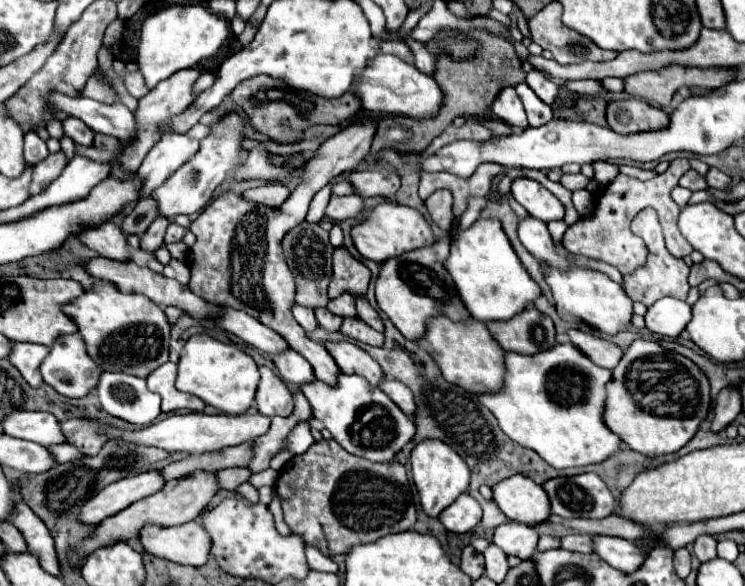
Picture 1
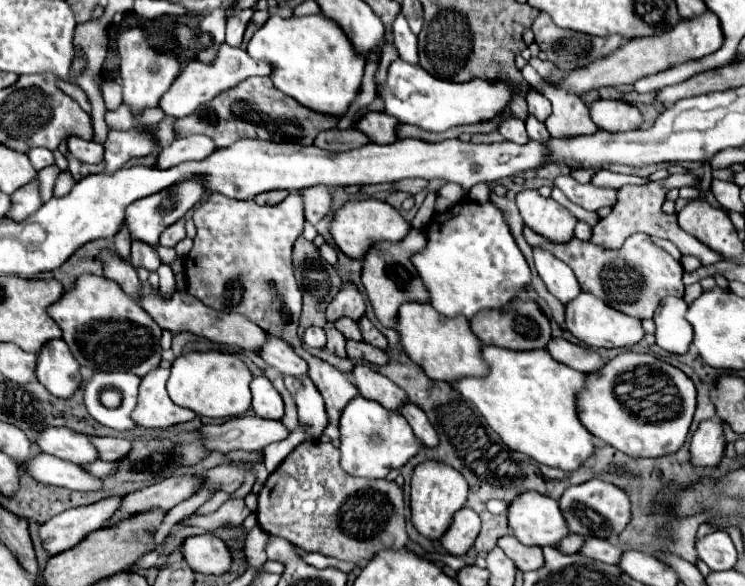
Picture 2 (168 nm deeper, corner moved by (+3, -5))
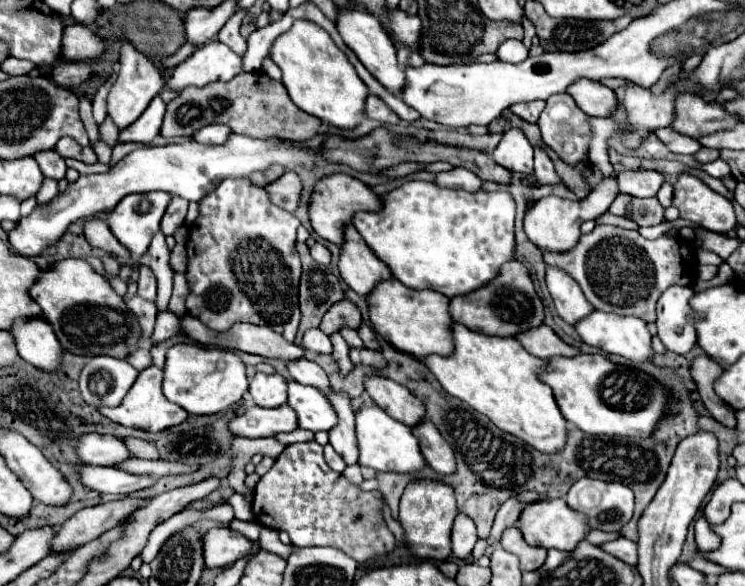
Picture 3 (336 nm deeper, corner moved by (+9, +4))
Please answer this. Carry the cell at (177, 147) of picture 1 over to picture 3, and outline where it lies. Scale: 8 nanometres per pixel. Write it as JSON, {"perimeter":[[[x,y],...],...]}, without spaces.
{"perimeter":[[[212,124],[212,126],[204,126],[200,132],[194,134],[196,142],[202,144],[224,144],[232,134],[232,128],[226,124]]]}

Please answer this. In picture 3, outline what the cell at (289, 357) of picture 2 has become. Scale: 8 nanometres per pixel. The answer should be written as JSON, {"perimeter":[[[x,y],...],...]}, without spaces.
{"perimeter":[[[302,358],[300,362],[290,362],[288,364],[288,370],[290,370],[290,374],[292,374],[292,378],[296,382],[306,384],[306,386],[314,386],[314,388],[318,388],[324,394],[330,392],[328,374],[316,362]]]}

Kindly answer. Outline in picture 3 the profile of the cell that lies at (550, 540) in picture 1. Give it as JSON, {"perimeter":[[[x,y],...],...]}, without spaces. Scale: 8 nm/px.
{"perimeter":[[[592,530],[592,534],[588,534],[588,538],[586,540],[590,540],[592,544],[606,544],[608,540],[616,540],[616,538],[620,538],[622,534],[620,532],[614,532],[614,534],[608,534],[608,532],[598,532],[598,530]]]}

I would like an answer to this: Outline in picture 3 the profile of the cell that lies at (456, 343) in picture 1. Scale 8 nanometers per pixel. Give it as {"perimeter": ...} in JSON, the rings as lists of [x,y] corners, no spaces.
{"perimeter":[[[388,278],[376,284],[366,300],[374,330],[394,348],[418,360],[428,354],[452,354],[452,318],[448,314],[450,300],[444,298],[444,294],[436,294],[434,290],[412,290],[402,282],[396,282],[396,278]]]}

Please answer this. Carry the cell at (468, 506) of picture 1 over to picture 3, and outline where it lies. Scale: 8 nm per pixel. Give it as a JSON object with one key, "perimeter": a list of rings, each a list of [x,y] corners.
{"perimeter":[[[458,514],[454,520],[454,528],[452,528],[452,554],[458,560],[470,558],[476,540],[478,540],[476,524],[468,516]]]}

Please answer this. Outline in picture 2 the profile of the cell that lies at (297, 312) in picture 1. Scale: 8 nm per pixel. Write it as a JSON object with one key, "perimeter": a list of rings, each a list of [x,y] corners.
{"perimeter":[[[308,327],[302,335],[302,341],[308,345],[308,347],[324,347],[326,343],[326,335],[324,335],[324,329],[322,327]]]}

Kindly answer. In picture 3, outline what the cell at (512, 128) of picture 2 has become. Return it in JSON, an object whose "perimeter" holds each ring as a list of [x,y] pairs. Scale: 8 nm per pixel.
{"perimeter":[[[520,130],[504,132],[504,138],[494,150],[492,158],[496,164],[508,168],[510,172],[528,174],[528,176],[534,172],[534,164],[532,164],[534,150],[530,142],[524,138],[524,134],[520,134]]]}

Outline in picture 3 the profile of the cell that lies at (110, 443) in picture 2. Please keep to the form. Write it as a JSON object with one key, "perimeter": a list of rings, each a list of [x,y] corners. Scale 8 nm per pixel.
{"perimeter":[[[126,438],[124,442],[128,442],[128,450],[132,450],[134,458],[146,458],[146,460],[160,460],[158,448],[156,444],[148,442],[148,440],[138,440],[138,438]]]}

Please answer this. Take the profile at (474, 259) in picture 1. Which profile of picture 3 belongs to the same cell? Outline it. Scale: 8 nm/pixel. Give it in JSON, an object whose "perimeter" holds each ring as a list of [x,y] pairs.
{"perimeter":[[[410,180],[380,198],[380,212],[358,212],[352,224],[368,244],[368,248],[390,268],[392,276],[414,290],[436,290],[448,298],[468,294],[484,282],[496,278],[500,266],[514,258],[514,210],[516,204],[508,192],[466,192],[442,188],[436,182]]]}

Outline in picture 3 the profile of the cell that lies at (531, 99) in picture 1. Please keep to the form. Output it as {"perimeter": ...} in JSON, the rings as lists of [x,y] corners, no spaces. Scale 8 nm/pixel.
{"perimeter":[[[534,150],[534,176],[538,178],[538,184],[564,184],[544,150]]]}

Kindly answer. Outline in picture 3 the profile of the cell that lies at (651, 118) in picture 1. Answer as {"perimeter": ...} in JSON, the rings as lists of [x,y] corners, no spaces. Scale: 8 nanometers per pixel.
{"perimeter":[[[580,78],[580,82],[574,82],[572,86],[568,86],[566,92],[574,98],[576,106],[588,116],[608,118],[616,112],[618,100],[614,92],[600,82]]]}

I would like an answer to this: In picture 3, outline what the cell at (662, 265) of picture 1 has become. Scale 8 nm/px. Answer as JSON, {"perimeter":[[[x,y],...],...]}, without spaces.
{"perimeter":[[[596,226],[590,234],[582,234],[574,250],[564,254],[544,252],[544,260],[574,278],[596,310],[636,316],[644,322],[656,320],[656,300],[660,294],[674,284],[692,286],[698,268],[694,248],[678,236],[664,234],[656,240],[646,240],[636,230],[618,226]]]}

